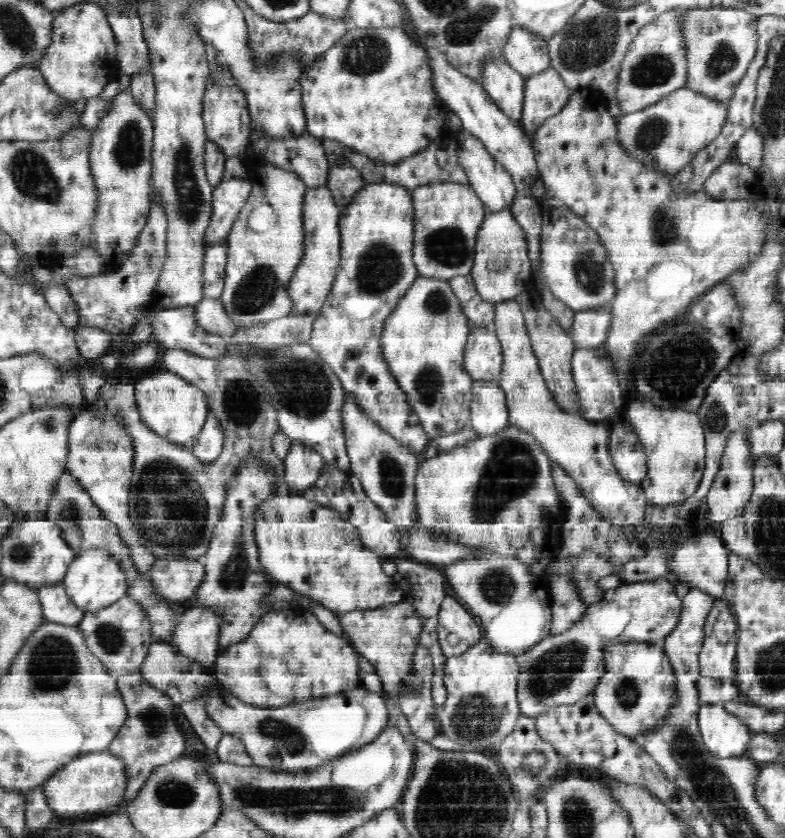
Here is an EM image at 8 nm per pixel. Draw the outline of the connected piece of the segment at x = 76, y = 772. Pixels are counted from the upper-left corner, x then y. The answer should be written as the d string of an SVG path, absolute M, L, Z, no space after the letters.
M108 749L80 755L52 774L44 787L44 795L53 814L100 813L108 808L122 808L127 790L128 774L124 761Z

